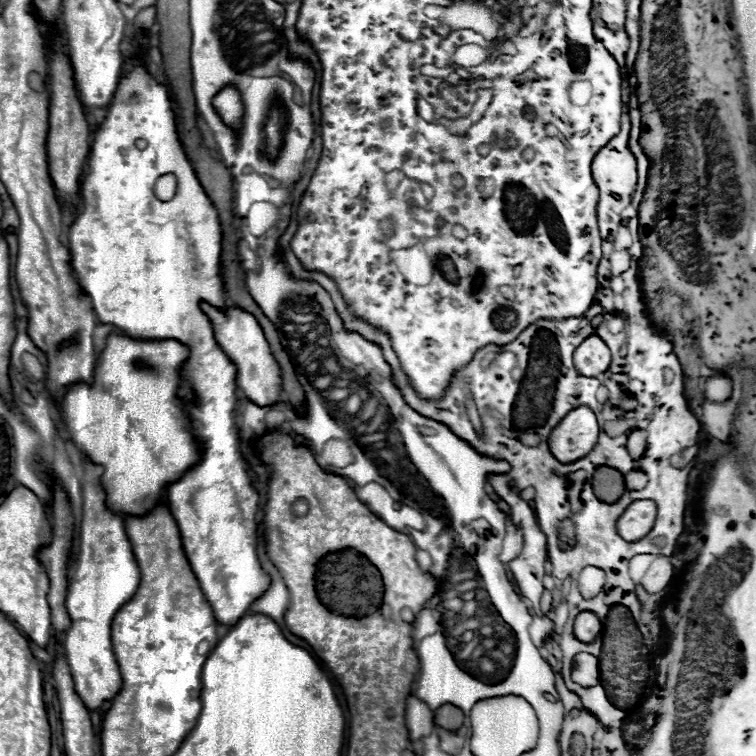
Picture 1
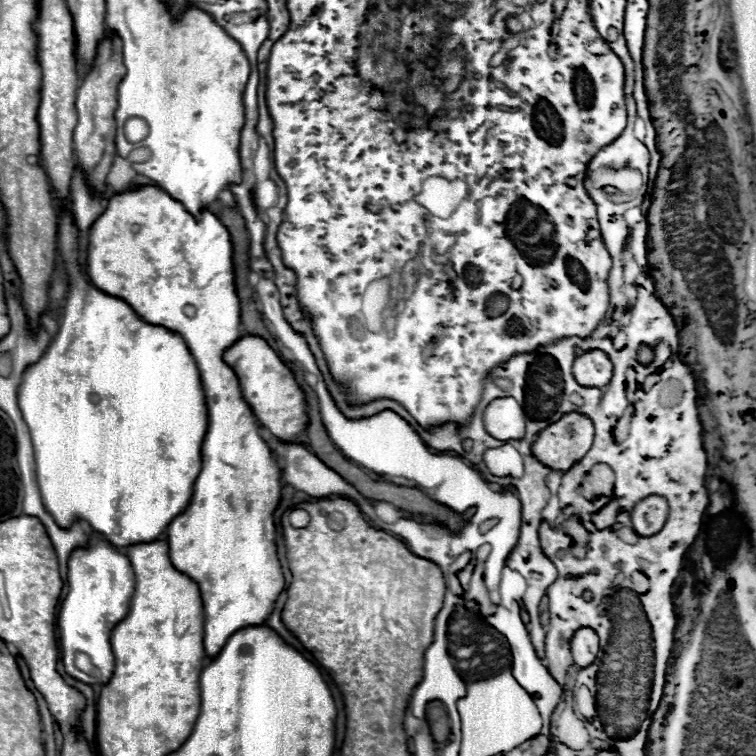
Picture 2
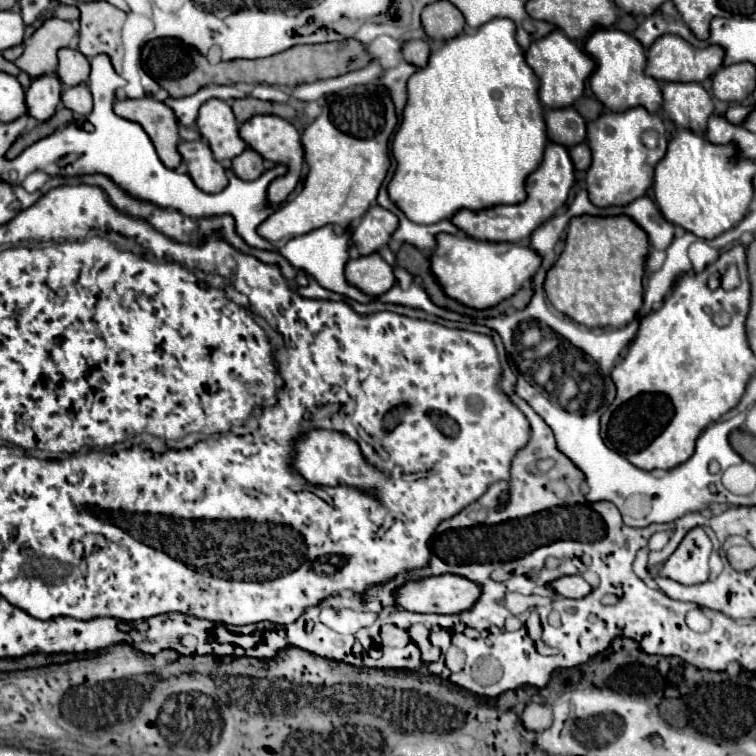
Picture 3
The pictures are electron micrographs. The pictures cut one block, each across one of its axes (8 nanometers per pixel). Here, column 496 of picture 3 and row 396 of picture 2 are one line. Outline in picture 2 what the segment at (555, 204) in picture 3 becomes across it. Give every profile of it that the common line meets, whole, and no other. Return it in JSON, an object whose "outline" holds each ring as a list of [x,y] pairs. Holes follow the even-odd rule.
{"outline":[[[136,186],[126,192],[116,192],[112,198],[108,198],[104,212],[90,226],[86,274],[98,290],[128,302],[148,324],[178,332],[186,340],[202,376],[208,406],[208,432],[202,444],[202,470],[194,482],[190,504],[168,524],[166,540],[174,568],[190,576],[200,588],[204,602],[204,650],[206,656],[212,658],[216,652],[220,652],[224,640],[228,640],[236,628],[264,624],[274,608],[276,598],[284,590],[272,516],[280,502],[280,468],[272,456],[272,450],[258,434],[258,420],[240,394],[236,372],[222,360],[224,348],[232,346],[242,336],[238,330],[240,302],[234,286],[232,240],[226,226],[208,208],[202,208],[202,214],[196,220],[160,186]]]}

